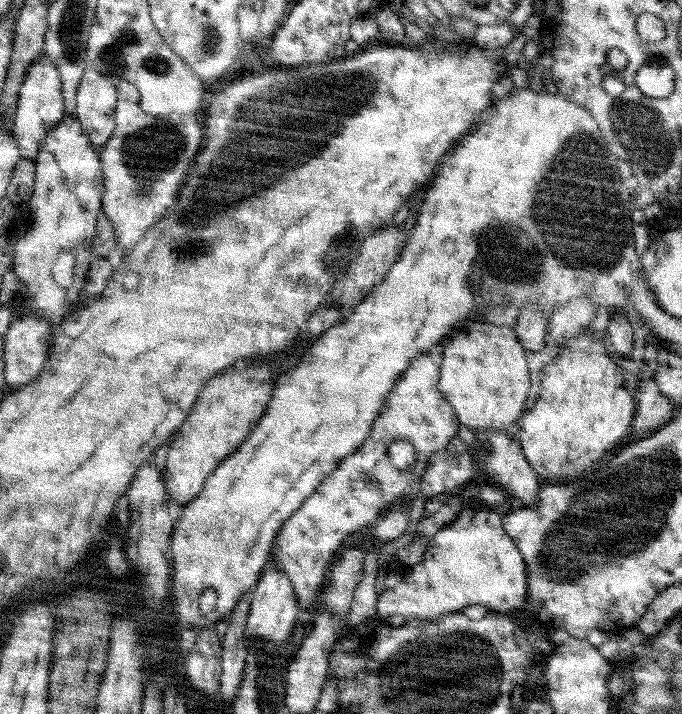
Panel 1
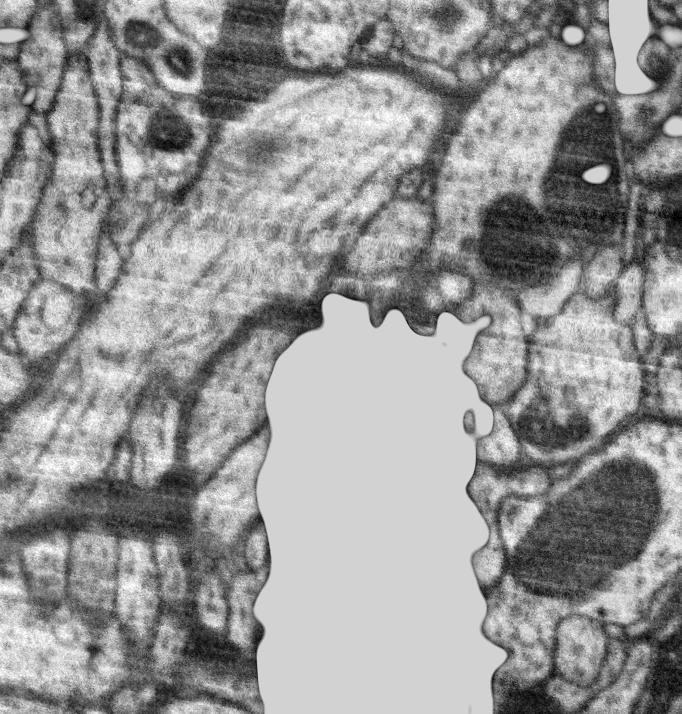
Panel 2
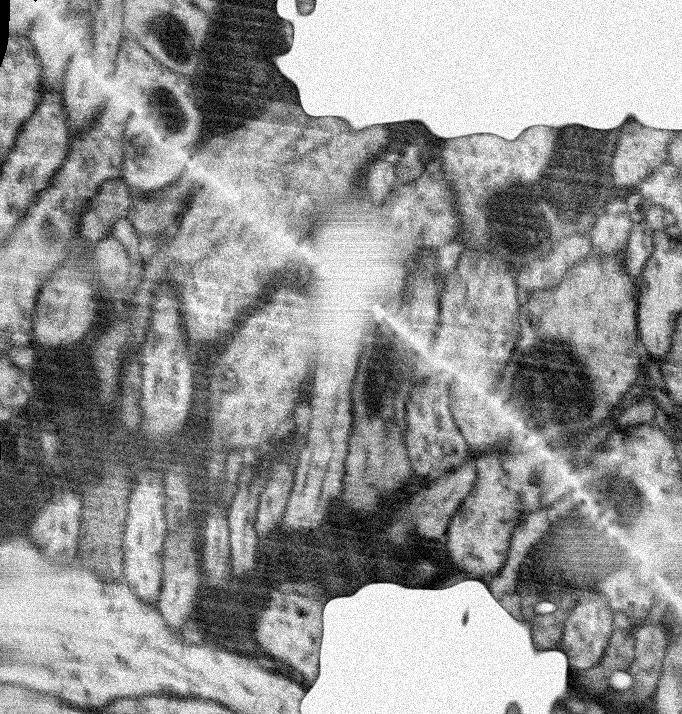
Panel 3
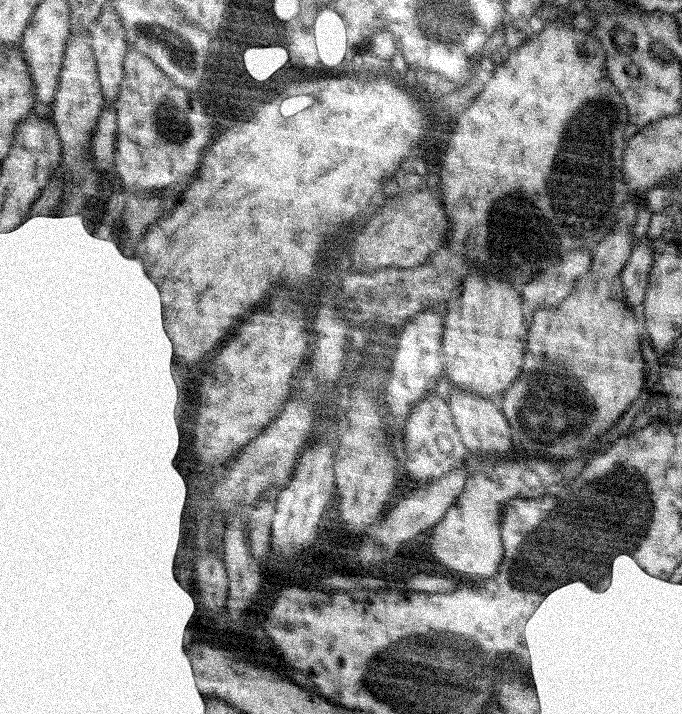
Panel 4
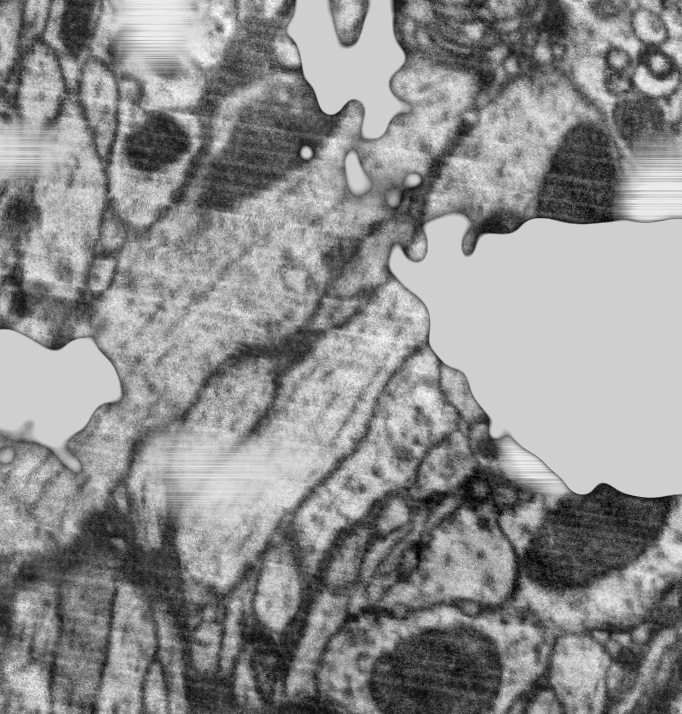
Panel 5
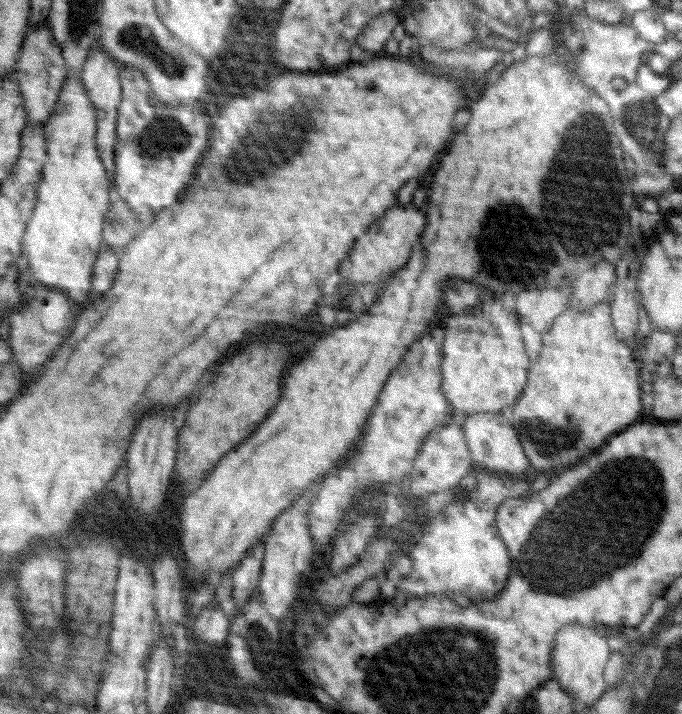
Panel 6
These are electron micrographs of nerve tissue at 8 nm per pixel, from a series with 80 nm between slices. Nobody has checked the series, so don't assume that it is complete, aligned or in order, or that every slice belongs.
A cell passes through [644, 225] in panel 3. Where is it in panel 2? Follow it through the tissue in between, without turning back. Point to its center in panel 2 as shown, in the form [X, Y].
[630, 287]

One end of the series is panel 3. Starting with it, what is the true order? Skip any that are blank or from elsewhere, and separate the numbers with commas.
3, 4, 2, 6, 5, 1

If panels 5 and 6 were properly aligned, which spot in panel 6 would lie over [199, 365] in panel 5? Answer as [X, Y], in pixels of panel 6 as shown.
[199, 365]

